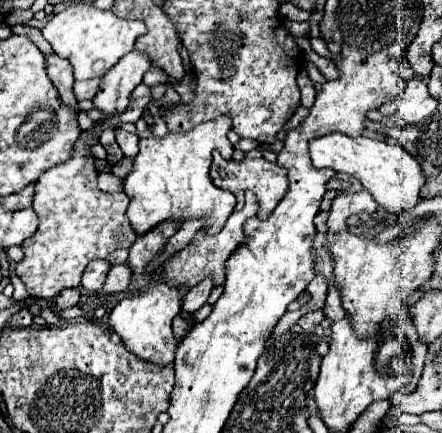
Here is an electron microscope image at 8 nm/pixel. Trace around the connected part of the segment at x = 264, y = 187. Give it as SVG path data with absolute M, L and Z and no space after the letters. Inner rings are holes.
M219 153L213 155L213 165L211 165L211 179L217 187L223 187L223 189L229 189L235 197L237 197L237 205L235 209L243 209L243 191L245 189L251 189L257 199L259 199L259 213L257 217L261 219L267 219L273 211L273 207L277 207L277 203L281 201L281 197L285 195L287 191L287 171L275 163L269 163L267 159L259 157L259 159L241 159L241 161L225 161Z

